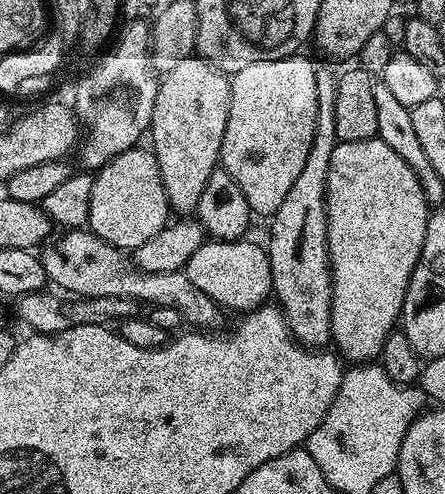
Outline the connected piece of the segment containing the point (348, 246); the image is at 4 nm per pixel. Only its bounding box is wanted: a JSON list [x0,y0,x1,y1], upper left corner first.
[327,138,429,361]

